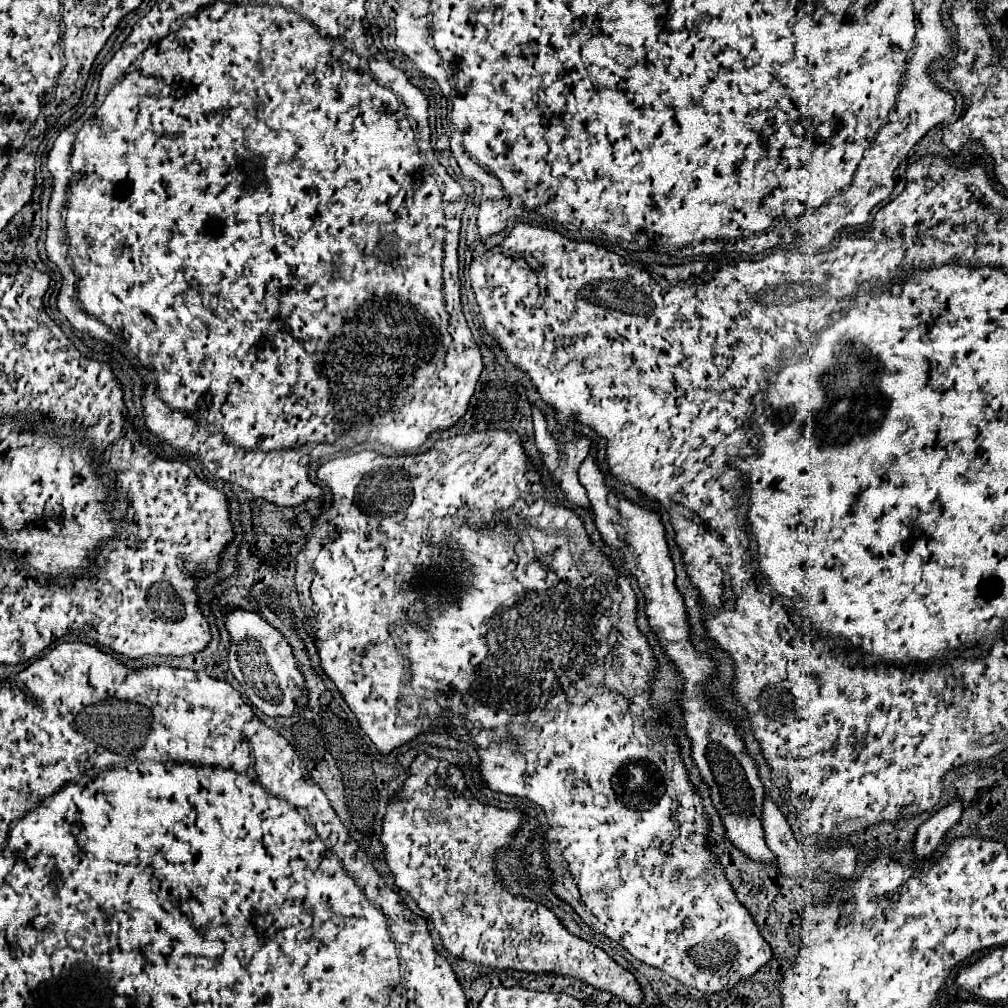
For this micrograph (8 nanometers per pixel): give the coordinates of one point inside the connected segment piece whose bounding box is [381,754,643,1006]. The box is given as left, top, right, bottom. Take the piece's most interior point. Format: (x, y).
(439, 841)

